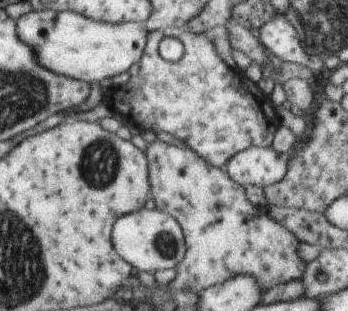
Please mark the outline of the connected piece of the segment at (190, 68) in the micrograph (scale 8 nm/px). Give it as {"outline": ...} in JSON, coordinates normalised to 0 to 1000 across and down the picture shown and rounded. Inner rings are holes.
{"outline":[[[543,84],[491,87],[428,106],[428,141],[402,199],[397,244],[345,280],[328,283],[319,322],[307,325],[333,350],[356,392],[385,392],[405,418],[437,418],[445,431],[491,431],[537,463],[566,498],[606,534],[644,540],[675,495],[721,473],[782,473],[787,434],[810,418],[805,376],[790,363],[776,309],[741,283],[741,267],[710,251],[704,228],[647,212],[618,161],[618,141],[583,109],[555,109]],[[474,116],[514,122],[532,141],[534,174],[514,196],[471,193],[460,174],[460,138]]]}

